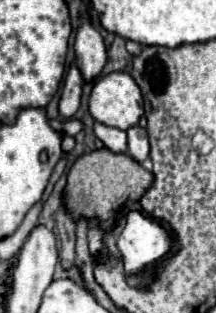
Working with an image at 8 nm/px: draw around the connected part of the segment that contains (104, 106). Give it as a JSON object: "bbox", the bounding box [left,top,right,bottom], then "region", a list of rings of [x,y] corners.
{"bbox":[90,71,144,129],"region":[[[114,71],[100,77],[90,93],[90,115],[110,127],[128,129],[144,115],[140,87],[126,71]]]}

